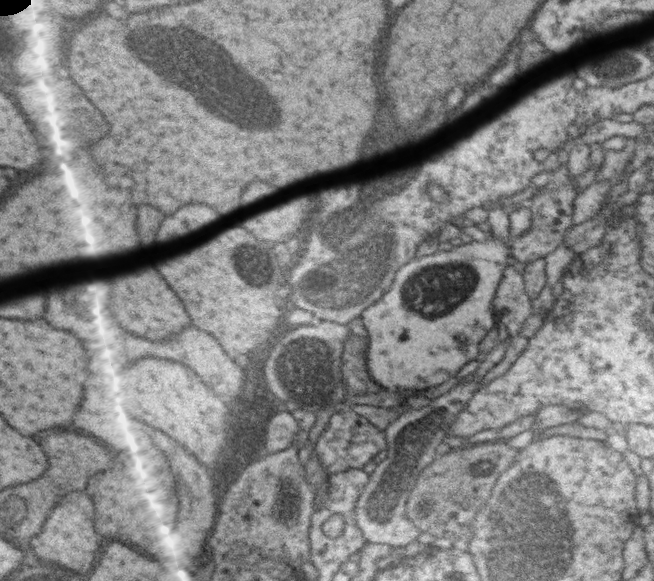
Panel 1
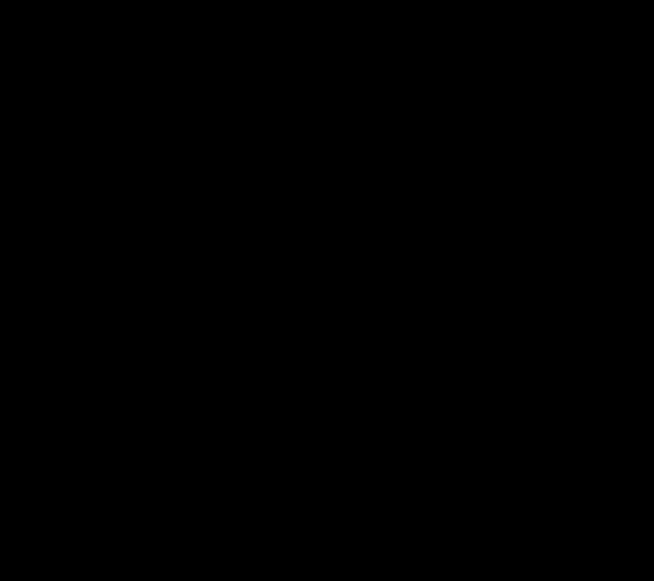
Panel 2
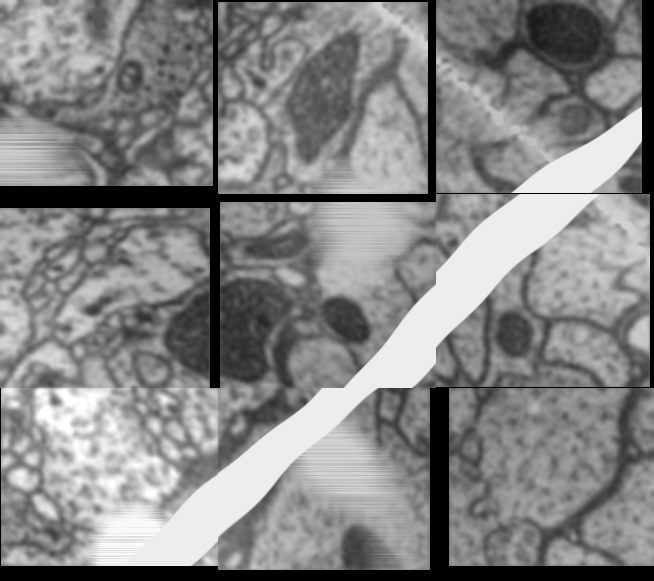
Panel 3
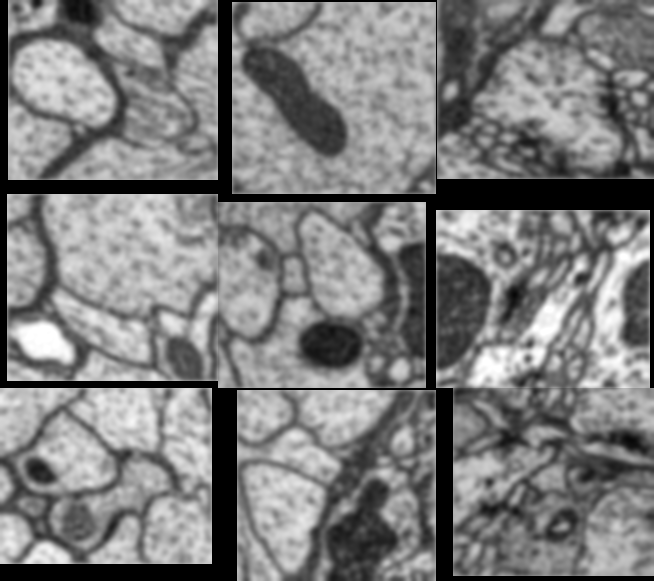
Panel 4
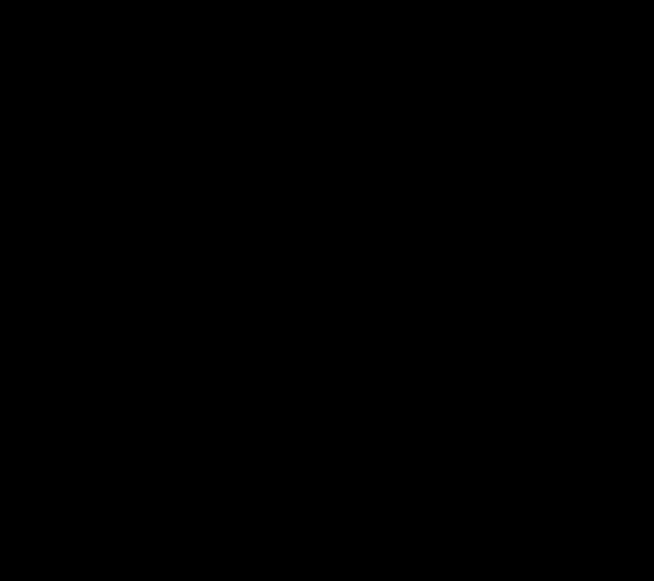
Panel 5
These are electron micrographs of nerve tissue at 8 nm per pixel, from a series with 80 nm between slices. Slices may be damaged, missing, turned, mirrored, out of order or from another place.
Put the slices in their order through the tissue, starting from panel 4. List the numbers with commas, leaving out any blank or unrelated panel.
4, 3, 1

